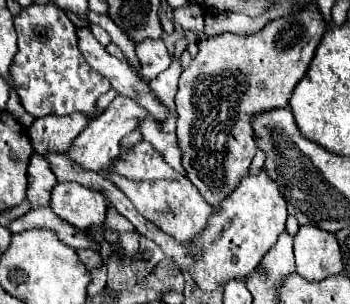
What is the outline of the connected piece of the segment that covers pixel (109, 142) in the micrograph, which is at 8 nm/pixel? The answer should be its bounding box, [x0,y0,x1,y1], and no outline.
[65,96,147,172]

